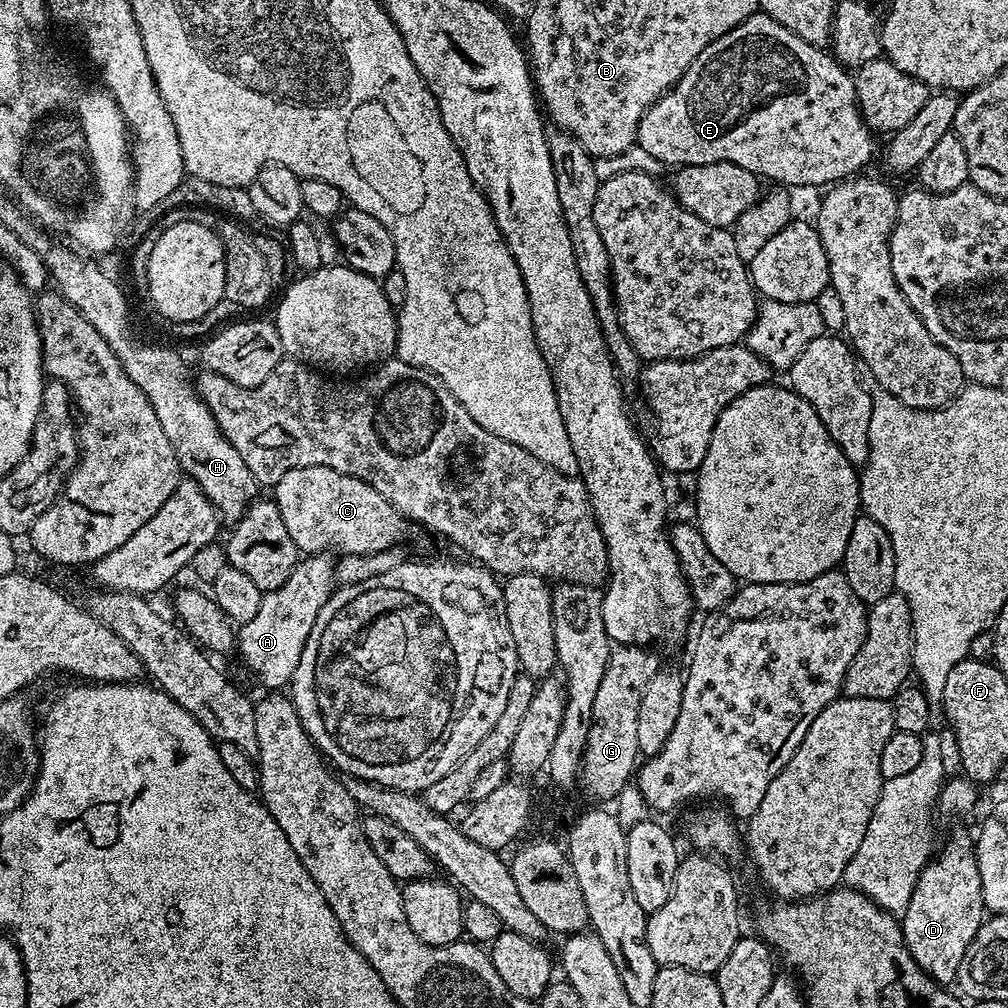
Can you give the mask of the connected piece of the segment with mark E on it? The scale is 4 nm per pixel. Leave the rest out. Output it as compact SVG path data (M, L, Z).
M763 14L747 16L741 24L731 28L726 34L714 38L697 56L690 62L688 69L682 74L682 78L673 84L663 95L644 111L640 124L636 127L635 143L648 156L661 160L671 166L683 166L686 164L713 164L714 162L730 162L750 170L758 178L765 181L776 180L777 185L792 188L816 188L819 184L831 186L837 180L849 179L861 171L860 168L872 156L872 137L874 132L865 124L860 115L860 106L856 100L855 82L849 75L843 64L836 57L829 54L823 47L806 42L798 38L786 26L774 22L774 18Z

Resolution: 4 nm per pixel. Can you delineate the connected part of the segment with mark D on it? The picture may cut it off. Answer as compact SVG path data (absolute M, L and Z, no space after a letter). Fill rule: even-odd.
M952 832L948 841L940 848L940 853L933 855L920 871L918 882L914 886L914 894L910 894L910 906L906 906L900 920L900 928L904 931L904 944L908 953L918 962L921 972L925 972L931 980L941 986L948 986L959 977L960 963L964 961L970 942L974 942L974 934L983 926L986 909L982 898L982 878L978 874L978 858L976 845L971 835L964 832Z

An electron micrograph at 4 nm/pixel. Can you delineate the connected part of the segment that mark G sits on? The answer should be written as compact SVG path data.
M616 646L611 649L605 673L594 696L591 724L586 738L582 780L592 788L600 788L604 800L612 800L624 787L629 787L638 768L636 722L638 702L646 682L657 671L655 651L644 646Z

